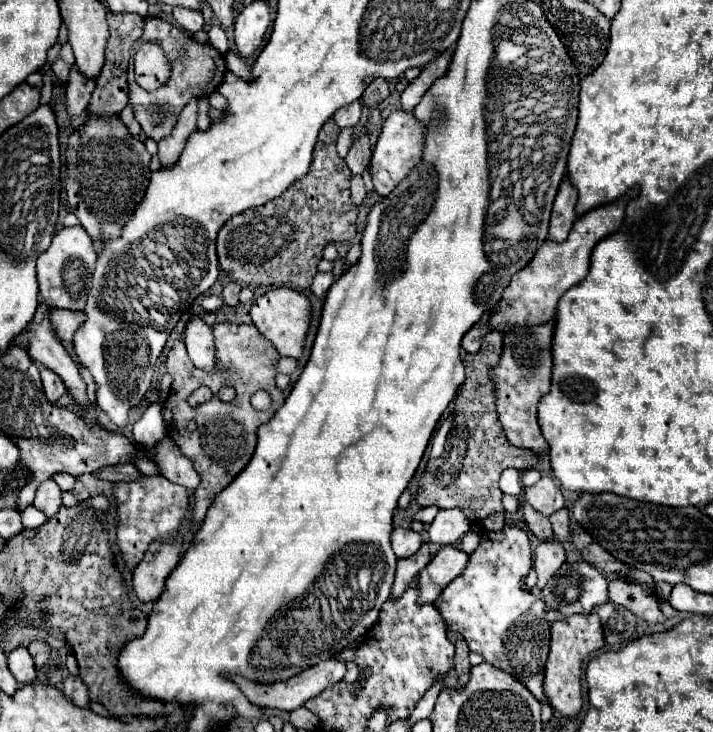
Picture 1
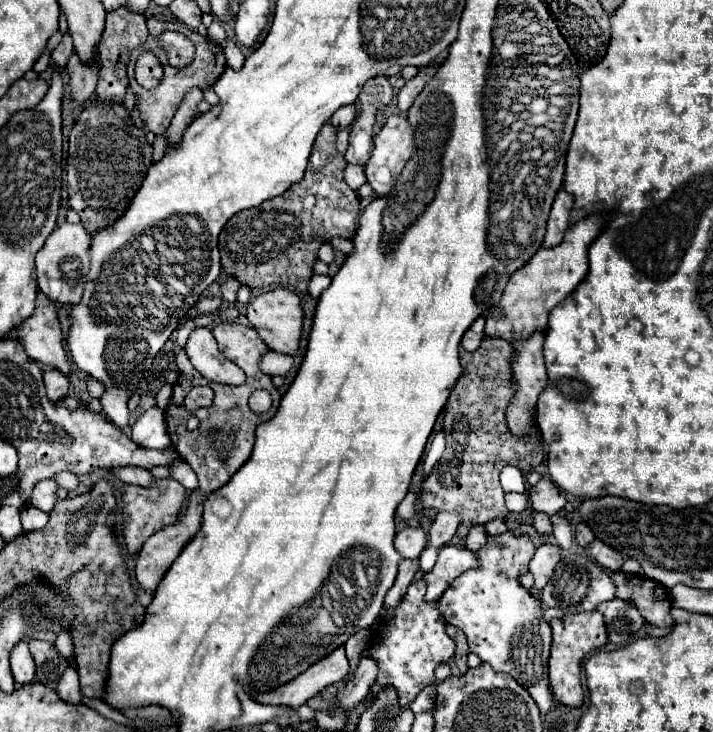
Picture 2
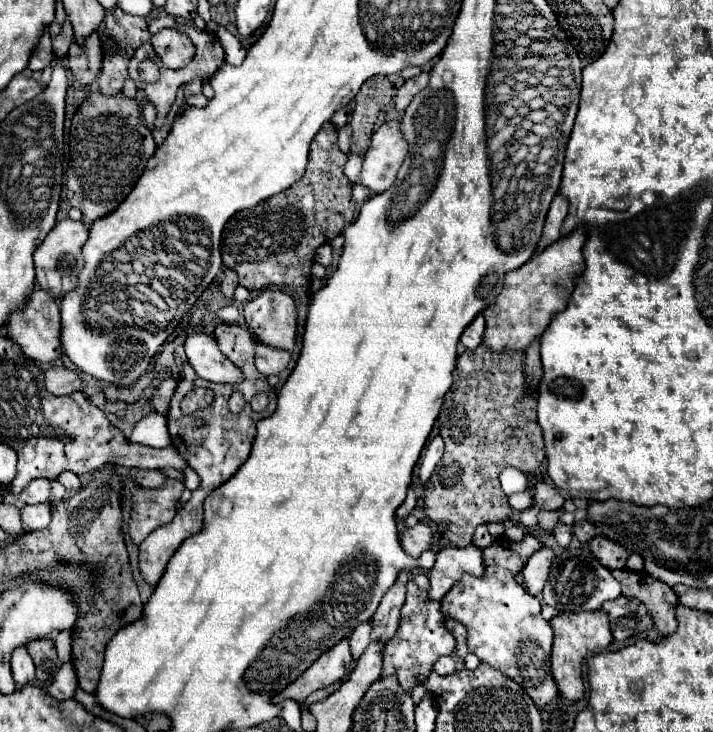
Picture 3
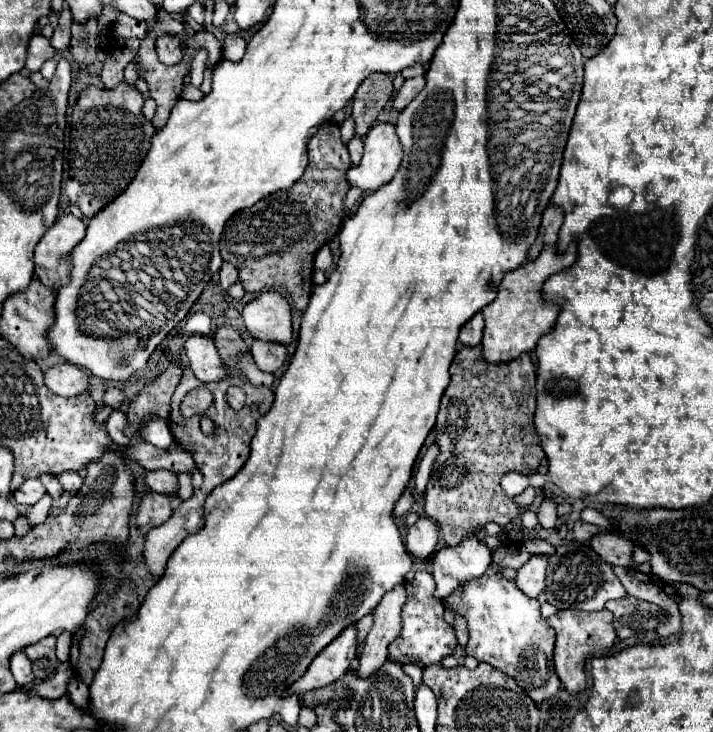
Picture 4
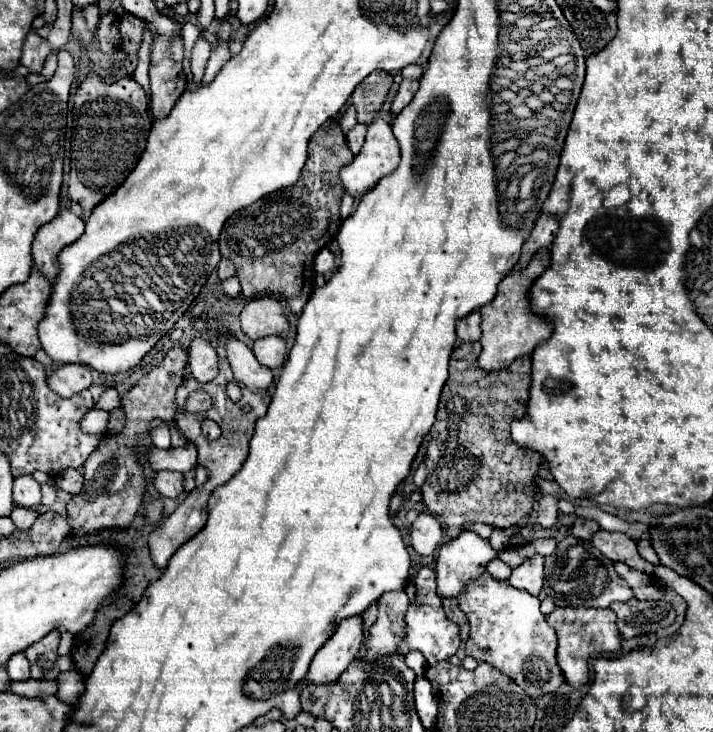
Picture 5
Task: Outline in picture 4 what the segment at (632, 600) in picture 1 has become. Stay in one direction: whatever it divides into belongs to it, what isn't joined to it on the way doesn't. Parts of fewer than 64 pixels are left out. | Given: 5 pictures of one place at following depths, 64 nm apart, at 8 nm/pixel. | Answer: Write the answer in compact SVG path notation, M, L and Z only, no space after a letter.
M614 568L614 574L624 584L628 596L636 596L640 600L658 604L660 608L664 608L670 614L670 620L656 628L660 638L666 638L680 630L680 618L682 618L678 610L680 596L676 592L670 592L670 586L664 584L664 580L652 574L642 574L632 568Z

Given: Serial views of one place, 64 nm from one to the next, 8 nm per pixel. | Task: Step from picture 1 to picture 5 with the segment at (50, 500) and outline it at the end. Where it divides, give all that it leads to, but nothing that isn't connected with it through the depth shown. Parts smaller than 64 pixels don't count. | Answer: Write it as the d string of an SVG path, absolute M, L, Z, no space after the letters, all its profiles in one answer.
M18 476L14 478L14 504L24 508L40 506L40 484L32 476Z

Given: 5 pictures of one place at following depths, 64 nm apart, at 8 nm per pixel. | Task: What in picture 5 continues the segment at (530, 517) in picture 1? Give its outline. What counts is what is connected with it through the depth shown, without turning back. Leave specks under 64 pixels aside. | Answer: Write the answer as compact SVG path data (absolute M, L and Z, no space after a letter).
M542 496L538 500L538 524L542 528L552 528L558 518L558 500L554 496Z

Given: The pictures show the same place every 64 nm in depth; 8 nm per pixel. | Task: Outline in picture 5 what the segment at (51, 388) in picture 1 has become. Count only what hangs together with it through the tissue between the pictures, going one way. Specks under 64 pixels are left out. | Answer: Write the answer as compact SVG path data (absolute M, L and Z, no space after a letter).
M62 364L52 376L48 386L62 398L70 398L92 384L92 370L82 364Z

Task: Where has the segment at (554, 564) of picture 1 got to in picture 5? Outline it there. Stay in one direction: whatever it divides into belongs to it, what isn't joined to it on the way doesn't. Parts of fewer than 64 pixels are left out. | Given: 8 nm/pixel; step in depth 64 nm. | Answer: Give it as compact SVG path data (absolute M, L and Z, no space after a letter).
M536 554L536 556L528 558L524 564L520 564L518 568L514 568L512 576L508 578L508 582L514 588L526 590L532 596L538 596L540 590L542 590L542 582L544 582L542 568L544 568L544 556Z

